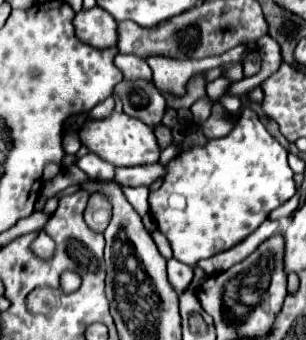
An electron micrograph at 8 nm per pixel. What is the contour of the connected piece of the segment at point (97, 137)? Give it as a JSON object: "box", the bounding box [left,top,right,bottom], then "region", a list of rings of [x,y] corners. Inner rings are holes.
{"box":[80,112,162,168],"region":[[[112,112],[112,116],[104,118],[104,120],[94,120],[94,122],[84,124],[84,128],[80,130],[80,138],[82,138],[82,144],[90,148],[90,152],[98,154],[100,158],[108,160],[110,164],[114,164],[118,168],[154,164],[154,162],[158,162],[160,152],[162,152],[152,126],[144,124],[138,118],[132,118],[126,114],[116,114],[116,112]]]}

